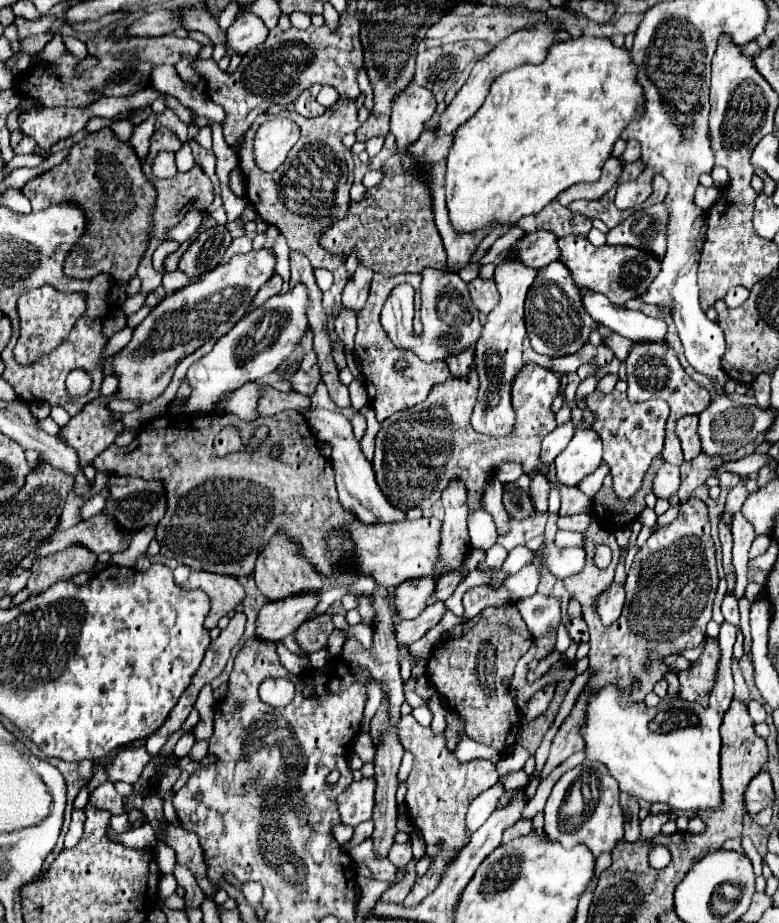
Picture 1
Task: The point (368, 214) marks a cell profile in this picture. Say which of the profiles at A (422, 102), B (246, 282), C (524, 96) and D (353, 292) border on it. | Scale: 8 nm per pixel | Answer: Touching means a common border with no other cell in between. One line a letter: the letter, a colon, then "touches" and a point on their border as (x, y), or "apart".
A: touches (415, 140)
B: apart
C: touches (449, 148)
D: touches (368, 269)

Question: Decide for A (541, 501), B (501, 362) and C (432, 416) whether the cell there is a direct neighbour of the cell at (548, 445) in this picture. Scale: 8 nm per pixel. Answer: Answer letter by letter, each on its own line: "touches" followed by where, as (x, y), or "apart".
A: touches (540, 476)
B: apart
C: touches (540, 449)

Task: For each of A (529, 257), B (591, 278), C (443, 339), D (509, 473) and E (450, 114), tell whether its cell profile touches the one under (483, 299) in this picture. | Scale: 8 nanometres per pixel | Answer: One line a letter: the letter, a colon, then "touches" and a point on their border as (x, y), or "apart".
A: apart
B: apart
C: touches (471, 300)
D: apart
E: apart

